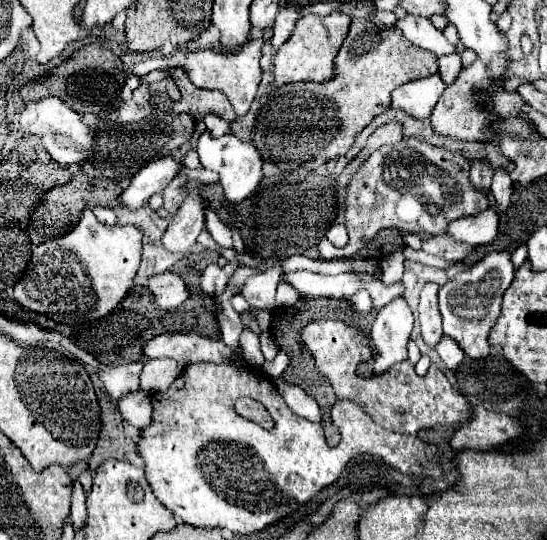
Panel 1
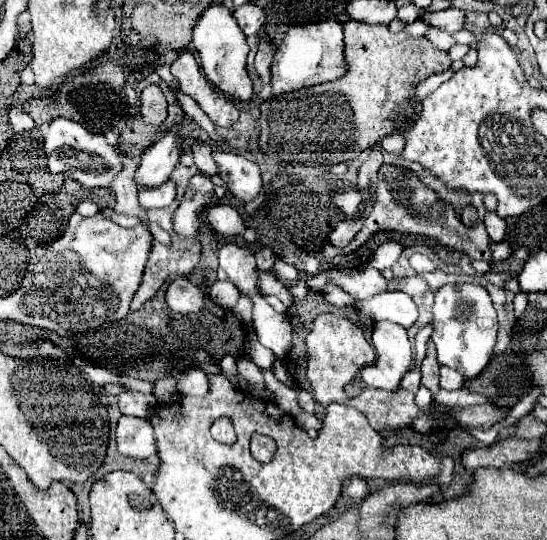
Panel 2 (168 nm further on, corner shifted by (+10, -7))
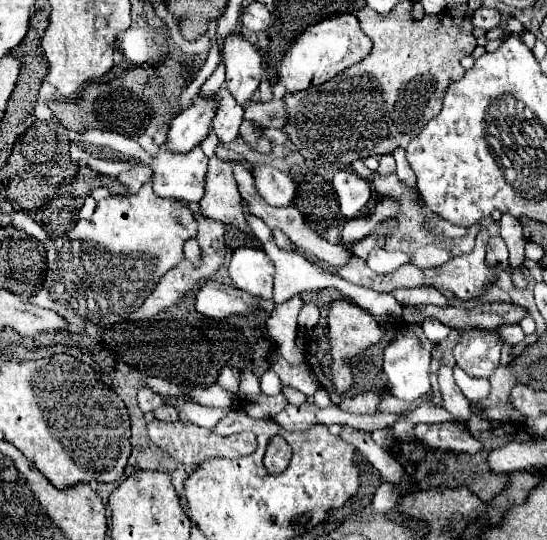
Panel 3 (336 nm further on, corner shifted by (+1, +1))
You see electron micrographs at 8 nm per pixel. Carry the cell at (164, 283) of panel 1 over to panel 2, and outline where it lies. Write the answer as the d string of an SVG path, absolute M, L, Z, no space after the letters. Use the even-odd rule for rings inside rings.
M178 277L166 291L166 303L178 313L198 313L204 309L204 291L190 283L186 277Z

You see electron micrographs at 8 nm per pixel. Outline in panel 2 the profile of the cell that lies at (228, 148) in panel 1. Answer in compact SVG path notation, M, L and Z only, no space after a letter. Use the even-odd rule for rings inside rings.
M212 153L220 167L220 177L230 185L230 193L240 201L252 201L262 191L260 167L254 161L248 161L236 153Z

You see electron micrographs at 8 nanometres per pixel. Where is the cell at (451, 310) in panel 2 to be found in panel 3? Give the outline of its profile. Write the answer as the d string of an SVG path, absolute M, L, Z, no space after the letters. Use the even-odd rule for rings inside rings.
M465 329L453 345L453 357L471 377L489 377L499 367L501 345L497 329Z

